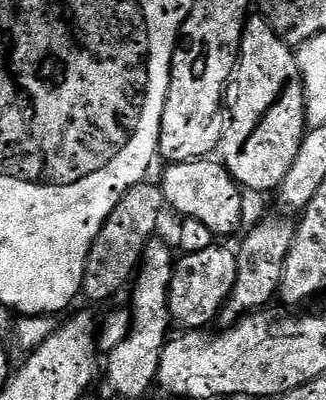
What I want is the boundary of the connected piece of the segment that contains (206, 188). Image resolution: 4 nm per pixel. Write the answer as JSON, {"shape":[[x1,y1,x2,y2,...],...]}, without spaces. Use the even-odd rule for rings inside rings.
{"shape":[[213,158,194,159,191,163,171,163,165,169,160,186,166,198,167,208,179,211,179,216,201,221,212,229,216,237,230,235,242,223,243,188,234,182,230,172]]}

